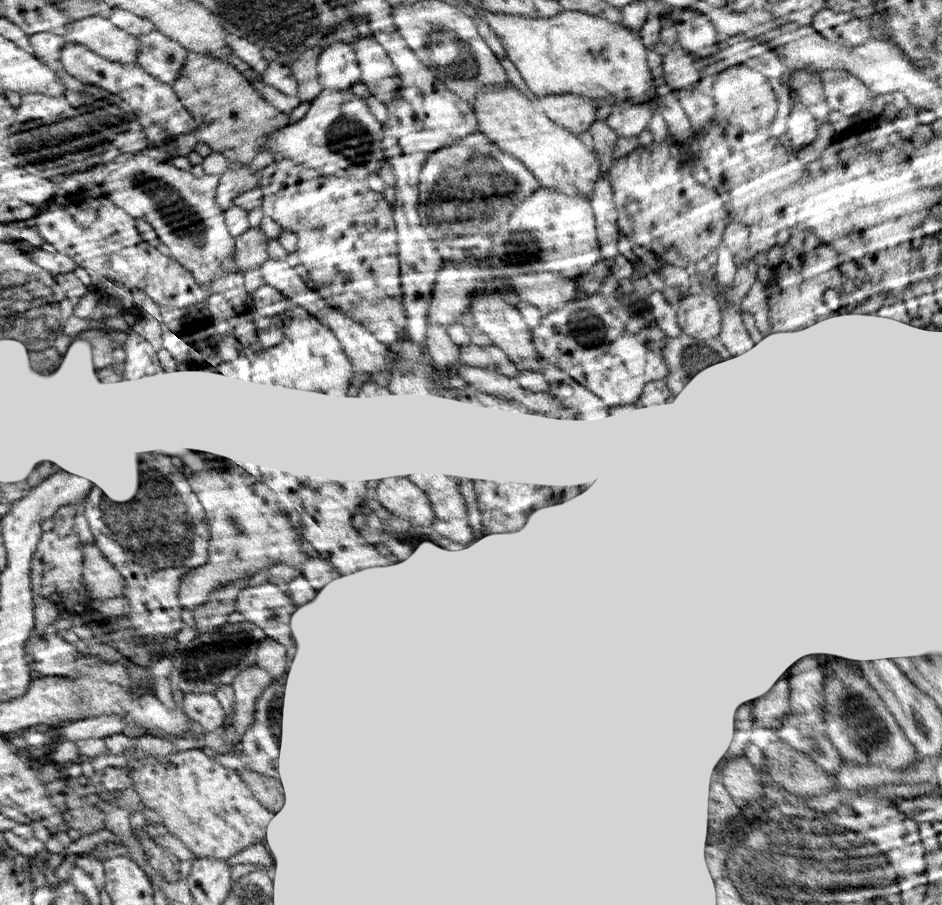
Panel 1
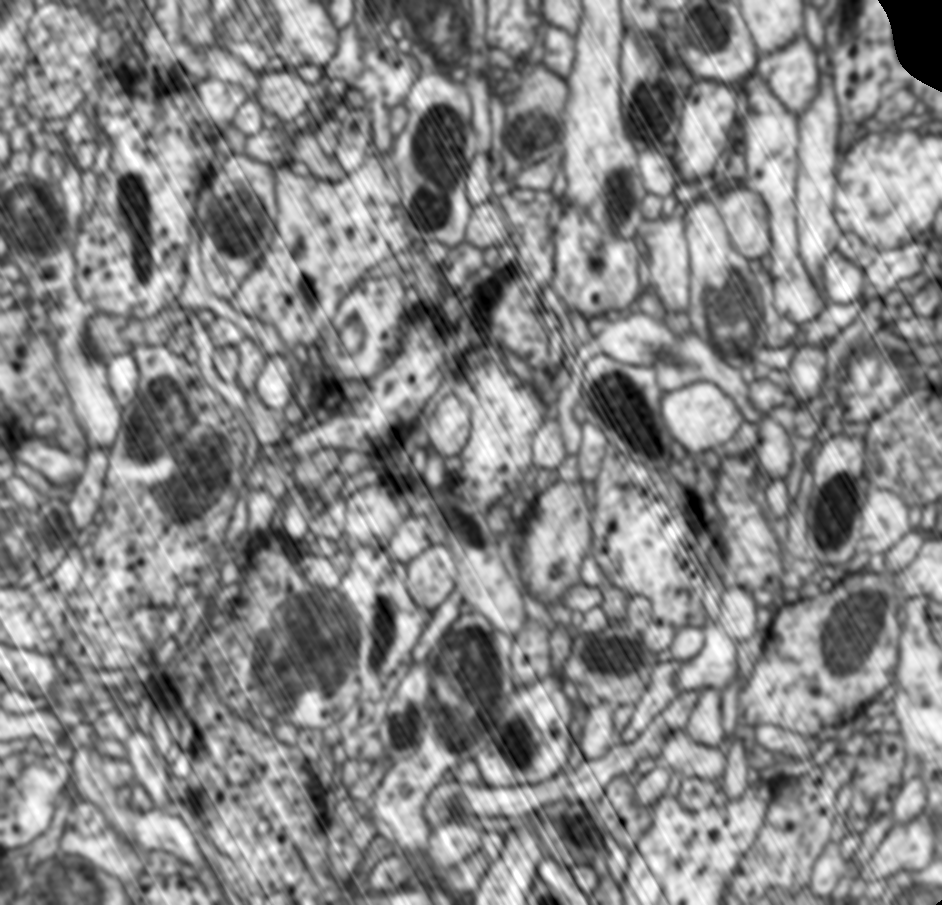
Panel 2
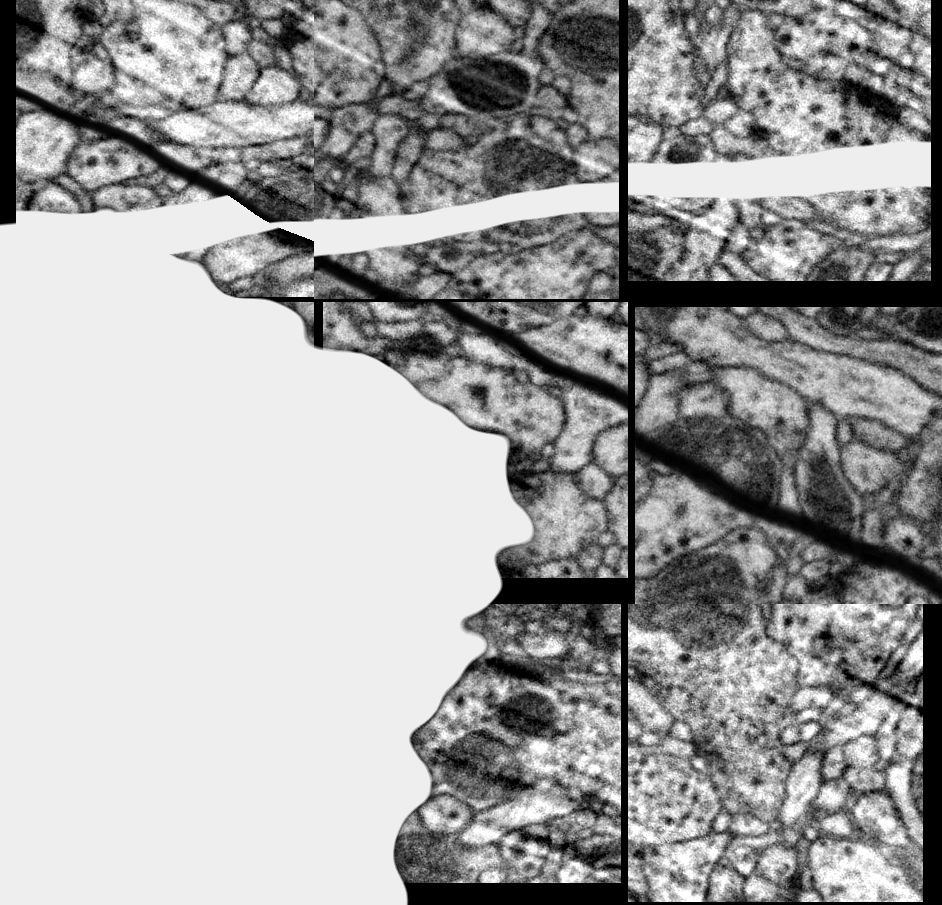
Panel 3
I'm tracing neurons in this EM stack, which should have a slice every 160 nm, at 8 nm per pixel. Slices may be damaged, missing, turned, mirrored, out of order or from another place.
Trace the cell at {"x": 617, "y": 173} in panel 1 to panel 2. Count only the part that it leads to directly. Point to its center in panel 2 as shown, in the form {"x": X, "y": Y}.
{"x": 773, "y": 453}

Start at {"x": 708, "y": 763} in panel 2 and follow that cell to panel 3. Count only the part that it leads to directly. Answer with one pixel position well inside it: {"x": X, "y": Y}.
{"x": 704, "y": 327}

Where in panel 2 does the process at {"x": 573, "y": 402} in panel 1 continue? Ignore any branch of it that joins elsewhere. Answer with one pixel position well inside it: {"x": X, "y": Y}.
{"x": 592, "y": 455}

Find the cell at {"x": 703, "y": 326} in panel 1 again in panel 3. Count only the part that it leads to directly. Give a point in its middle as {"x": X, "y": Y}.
{"x": 596, "y": 159}

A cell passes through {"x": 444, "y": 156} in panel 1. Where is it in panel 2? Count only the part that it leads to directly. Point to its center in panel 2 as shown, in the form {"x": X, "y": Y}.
{"x": 639, "y": 341}

